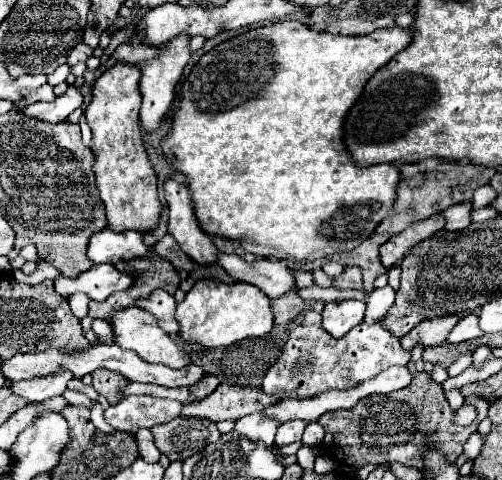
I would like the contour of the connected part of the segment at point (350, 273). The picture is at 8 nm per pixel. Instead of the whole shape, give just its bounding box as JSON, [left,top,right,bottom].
[335,267,363,289]

